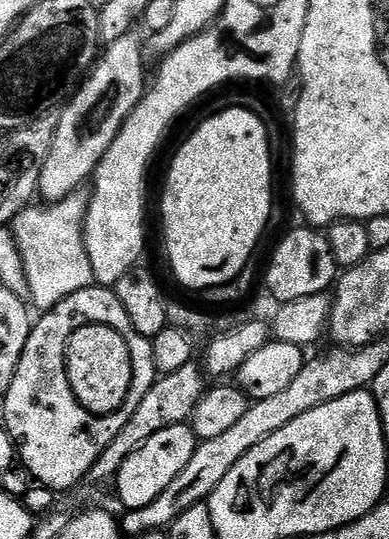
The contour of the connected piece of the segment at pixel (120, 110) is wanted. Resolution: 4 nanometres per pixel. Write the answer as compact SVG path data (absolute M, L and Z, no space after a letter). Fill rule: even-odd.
M123 35L118 41L107 44L86 82L63 104L49 156L41 169L38 195L45 204L70 197L70 193L81 190L95 176L96 166L102 161L106 149L114 145L130 113L144 96L146 47L138 35Z

